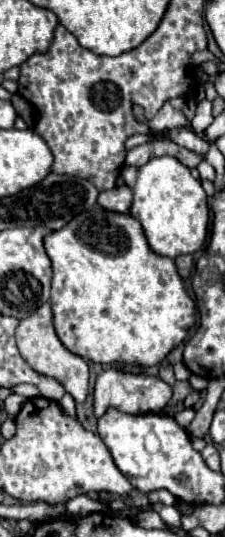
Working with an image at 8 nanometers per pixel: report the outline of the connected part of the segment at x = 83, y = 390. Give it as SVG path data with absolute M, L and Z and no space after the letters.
M44 303L38 311L34 311L34 315L20 321L20 325L16 329L16 341L18 341L18 349L20 349L22 357L30 363L30 367L34 367L42 375L58 379L66 387L66 391L74 397L74 401L82 403L86 399L86 395L88 395L88 363L84 357L70 353L58 339L58 335L54 331L50 303Z

